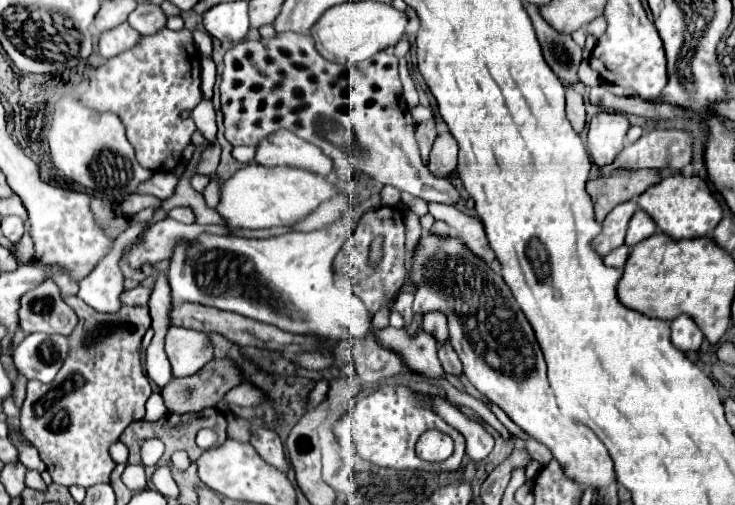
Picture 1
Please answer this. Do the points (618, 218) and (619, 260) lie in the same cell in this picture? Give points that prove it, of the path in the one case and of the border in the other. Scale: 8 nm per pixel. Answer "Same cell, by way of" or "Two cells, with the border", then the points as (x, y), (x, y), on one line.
Two cells, with the border (604, 257), (607, 256), (612, 250), (619, 248), (620, 246), (622, 246), (622, 244), (625, 243)

